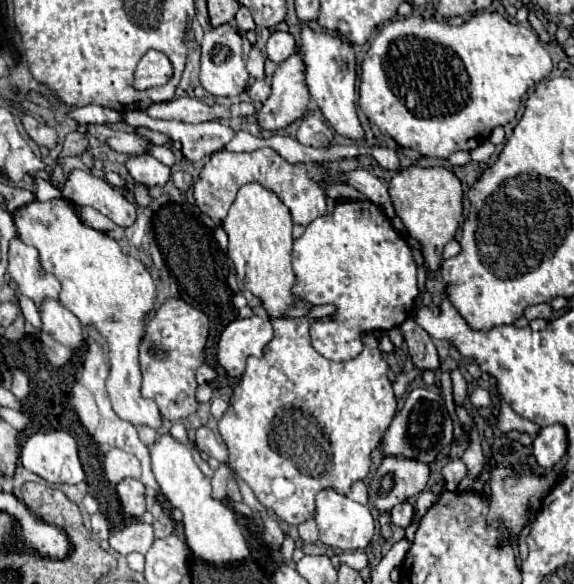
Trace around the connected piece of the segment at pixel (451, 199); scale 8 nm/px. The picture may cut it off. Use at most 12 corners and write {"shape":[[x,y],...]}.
{"shape":[[413,164],[389,194],[431,272],[461,222],[463,190],[443,166]]}

